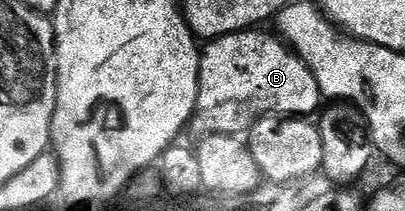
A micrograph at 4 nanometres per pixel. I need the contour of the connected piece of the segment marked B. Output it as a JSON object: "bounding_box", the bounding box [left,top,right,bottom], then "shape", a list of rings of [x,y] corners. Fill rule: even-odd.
{"bounding_box":[192,31,324,137],"shape":[[[262,31],[233,33],[213,38],[210,45],[201,50],[200,75],[198,76],[198,94],[192,118],[192,129],[198,135],[228,135],[236,137],[245,134],[251,125],[255,125],[261,117],[285,115],[288,117],[309,118],[310,113],[319,112],[318,104],[324,101],[320,87],[312,75],[310,68],[294,54],[293,49],[281,37]]]}

